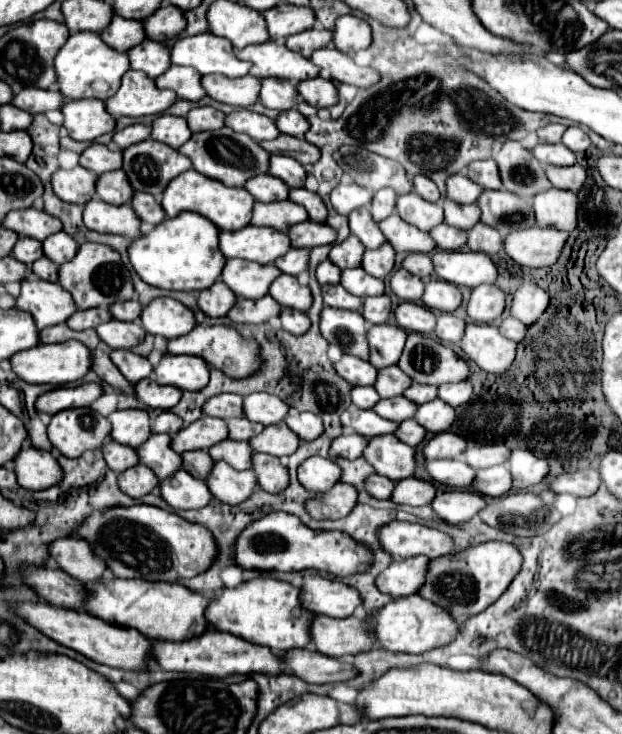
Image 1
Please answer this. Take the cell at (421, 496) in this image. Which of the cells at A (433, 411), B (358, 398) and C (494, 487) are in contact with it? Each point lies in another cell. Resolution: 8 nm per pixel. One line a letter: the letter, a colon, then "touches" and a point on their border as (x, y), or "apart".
A: apart
B: apart
C: apart

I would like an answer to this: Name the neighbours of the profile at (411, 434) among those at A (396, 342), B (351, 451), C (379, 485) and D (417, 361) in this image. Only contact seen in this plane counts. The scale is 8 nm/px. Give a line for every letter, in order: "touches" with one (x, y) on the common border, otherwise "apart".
A: apart
B: apart
C: apart
D: apart

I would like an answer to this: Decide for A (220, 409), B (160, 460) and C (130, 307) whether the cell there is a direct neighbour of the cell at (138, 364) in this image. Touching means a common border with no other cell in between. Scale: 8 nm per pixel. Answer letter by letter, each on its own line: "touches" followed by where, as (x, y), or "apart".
A: apart
B: apart
C: apart

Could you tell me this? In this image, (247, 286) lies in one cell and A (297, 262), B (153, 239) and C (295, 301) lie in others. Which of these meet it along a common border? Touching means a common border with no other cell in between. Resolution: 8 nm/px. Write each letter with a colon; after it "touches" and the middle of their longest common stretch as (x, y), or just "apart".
A: touches (278, 268)
B: touches (222, 268)
C: touches (272, 282)

